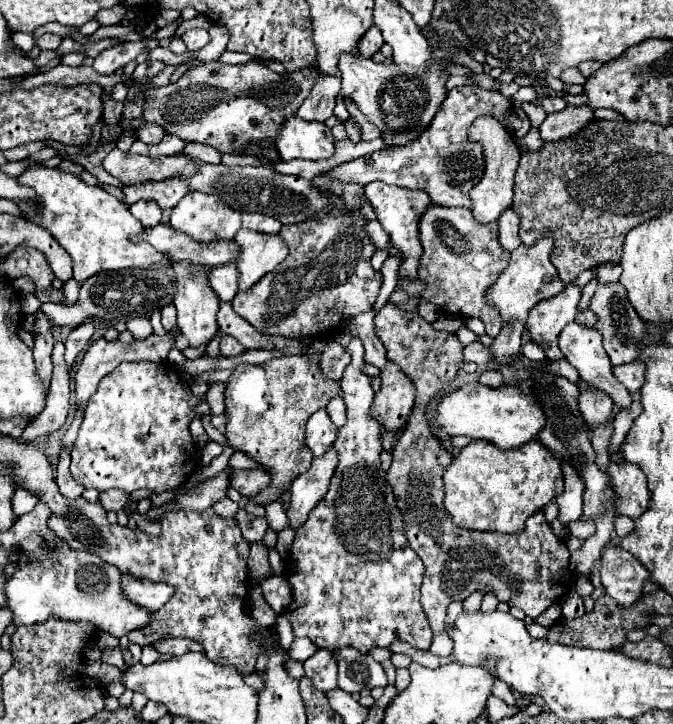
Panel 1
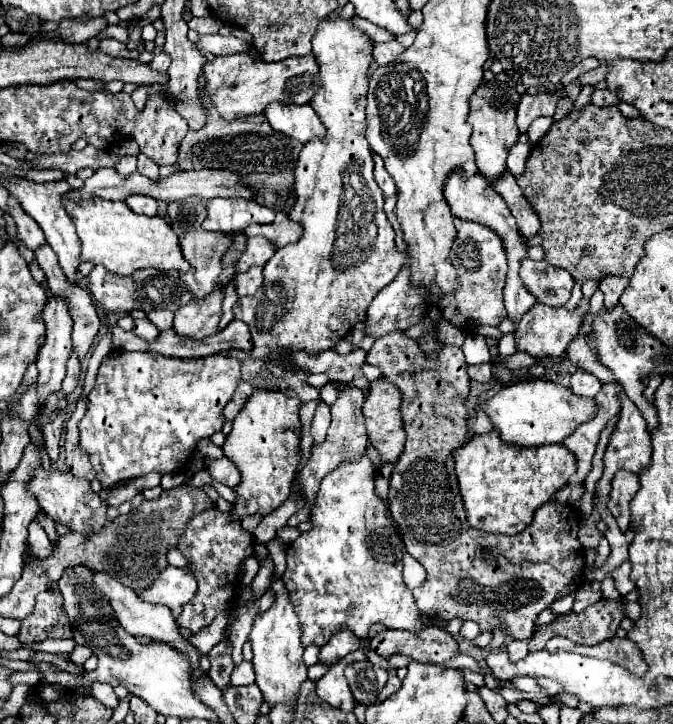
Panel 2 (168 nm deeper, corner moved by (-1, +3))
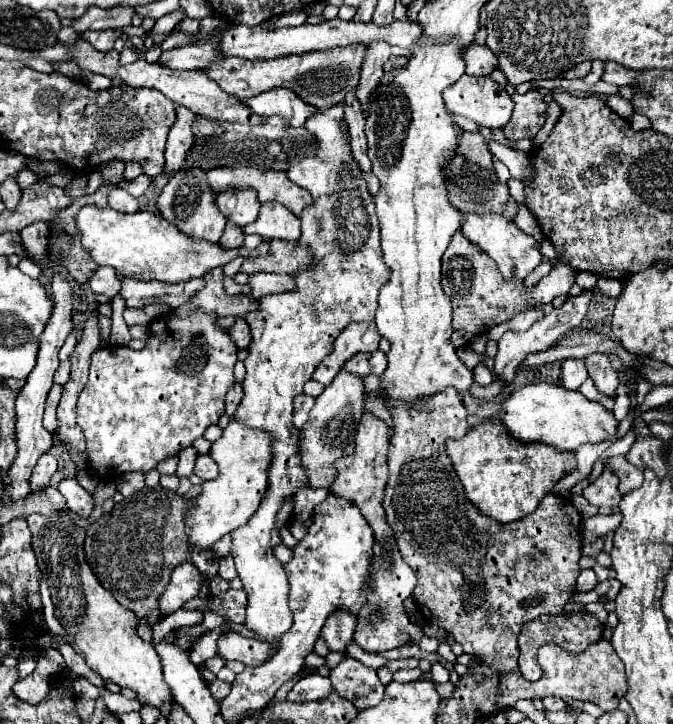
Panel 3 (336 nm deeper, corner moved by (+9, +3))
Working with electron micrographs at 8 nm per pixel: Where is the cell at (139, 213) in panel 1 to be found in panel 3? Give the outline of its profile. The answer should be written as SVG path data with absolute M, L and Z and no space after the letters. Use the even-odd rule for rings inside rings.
M112 189L108 195L108 207L122 213L134 213L138 211L138 199L128 195L124 189Z

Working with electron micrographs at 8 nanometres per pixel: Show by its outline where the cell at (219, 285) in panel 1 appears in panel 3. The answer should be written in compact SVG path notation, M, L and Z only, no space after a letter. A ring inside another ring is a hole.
M254 273L250 275L248 285L252 287L250 297L262 299L270 293L286 293L296 289L296 281L290 275L274 275L274 273Z

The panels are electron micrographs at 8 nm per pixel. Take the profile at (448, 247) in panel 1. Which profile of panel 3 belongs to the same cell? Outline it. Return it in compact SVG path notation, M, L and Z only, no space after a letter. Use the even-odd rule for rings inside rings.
M460 231L454 233L444 257L442 257L442 289L450 297L452 303L452 345L456 349L468 347L476 335L486 335L494 325L504 323L518 315L520 311L528 309L530 305L544 305L552 303L560 295L568 295L570 287L574 285L576 271L564 263L556 261L552 271L542 277L530 293L526 293L526 285L520 279L504 279L494 265L494 259L490 259L484 251L480 251L474 243L470 243Z

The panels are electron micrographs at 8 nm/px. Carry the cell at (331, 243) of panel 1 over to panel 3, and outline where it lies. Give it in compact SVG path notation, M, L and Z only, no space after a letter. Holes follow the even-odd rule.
M334 105L330 109L320 109L314 115L308 117L306 129L318 139L318 153L306 157L302 163L290 167L288 177L296 185L310 191L314 197L314 205L302 213L302 237L300 241L308 243L316 267L294 275L298 281L298 289L294 293L278 293L260 299L260 311L246 313L246 321L252 329L252 345L248 349L246 365L246 379L244 379L244 397L234 413L234 419L240 421L246 427L262 429L272 435L272 461L268 471L268 491L260 503L260 509L250 517L250 521L244 527L238 527L232 531L232 551L230 555L236 561L238 577L244 583L244 591L248 593L248 607L246 607L246 627L254 631L262 641L274 639L278 641L292 623L292 613L288 609L288 579L284 575L282 563L274 557L274 547L282 543L280 529L292 521L294 505L292 495L300 487L308 487L308 475L300 461L300 445L298 437L300 431L292 425L292 401L296 395L302 393L302 387L306 381L310 381L316 365L330 353L336 337L346 329L352 321L374 321L374 313L378 309L378 291L380 287L390 279L390 267L382 261L382 249L380 249L380 229L378 229L378 217L374 213L374 199L368 193L366 181L360 177L360 167L354 161L346 135L340 133L340 121L344 119L344 105Z

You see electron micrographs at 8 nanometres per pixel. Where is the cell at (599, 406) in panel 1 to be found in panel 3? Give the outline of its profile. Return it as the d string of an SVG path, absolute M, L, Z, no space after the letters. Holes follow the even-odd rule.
M564 359L562 361L562 383L566 389L578 389L588 379L584 359Z

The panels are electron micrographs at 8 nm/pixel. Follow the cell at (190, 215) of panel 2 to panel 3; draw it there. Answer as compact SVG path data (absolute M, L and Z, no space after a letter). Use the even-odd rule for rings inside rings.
M186 165L168 181L164 193L158 197L158 211L186 235L196 235L212 243L218 243L224 233L226 217L216 207L216 191L208 185L206 171L198 167Z

